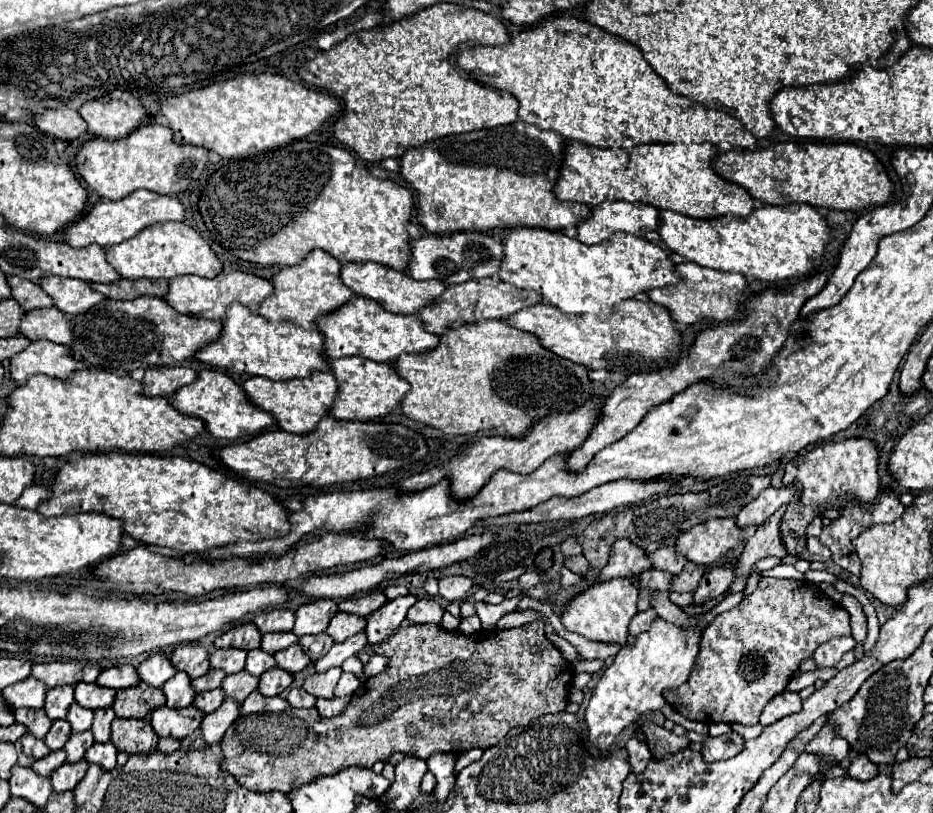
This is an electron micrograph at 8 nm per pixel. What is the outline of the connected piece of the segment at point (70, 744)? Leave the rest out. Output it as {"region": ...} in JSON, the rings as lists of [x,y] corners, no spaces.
{"region":[[[85,730],[85,732],[73,732],[71,738],[67,740],[65,744],[65,752],[67,752],[67,762],[79,762],[83,760],[83,754],[85,750],[93,744],[93,734],[91,730]]]}

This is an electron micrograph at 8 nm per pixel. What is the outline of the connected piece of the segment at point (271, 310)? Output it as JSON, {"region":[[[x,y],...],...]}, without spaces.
{"region":[[[311,250],[311,254],[303,258],[303,262],[285,266],[277,274],[273,274],[273,294],[259,304],[259,314],[271,322],[285,320],[305,330],[315,330],[315,318],[319,314],[329,314],[353,298],[353,292],[343,286],[339,278],[339,268],[341,264],[325,250]]]}

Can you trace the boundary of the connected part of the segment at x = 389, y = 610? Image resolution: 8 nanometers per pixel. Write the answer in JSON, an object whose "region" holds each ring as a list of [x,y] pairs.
{"region":[[[399,596],[391,602],[387,602],[387,606],[381,606],[379,610],[375,610],[375,614],[369,616],[367,620],[367,638],[369,644],[379,644],[383,640],[387,640],[391,634],[395,634],[395,630],[401,626],[401,622],[405,620],[405,614],[409,610],[409,606],[415,604],[415,596]]]}

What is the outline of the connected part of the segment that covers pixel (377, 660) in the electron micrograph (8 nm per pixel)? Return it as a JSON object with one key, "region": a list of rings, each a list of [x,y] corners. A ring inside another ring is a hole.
{"region":[[[371,654],[371,658],[369,658],[369,662],[363,666],[365,668],[365,676],[367,678],[371,678],[371,676],[375,676],[375,674],[379,674],[383,668],[387,666],[387,658],[385,656],[379,656],[379,654]]]}

